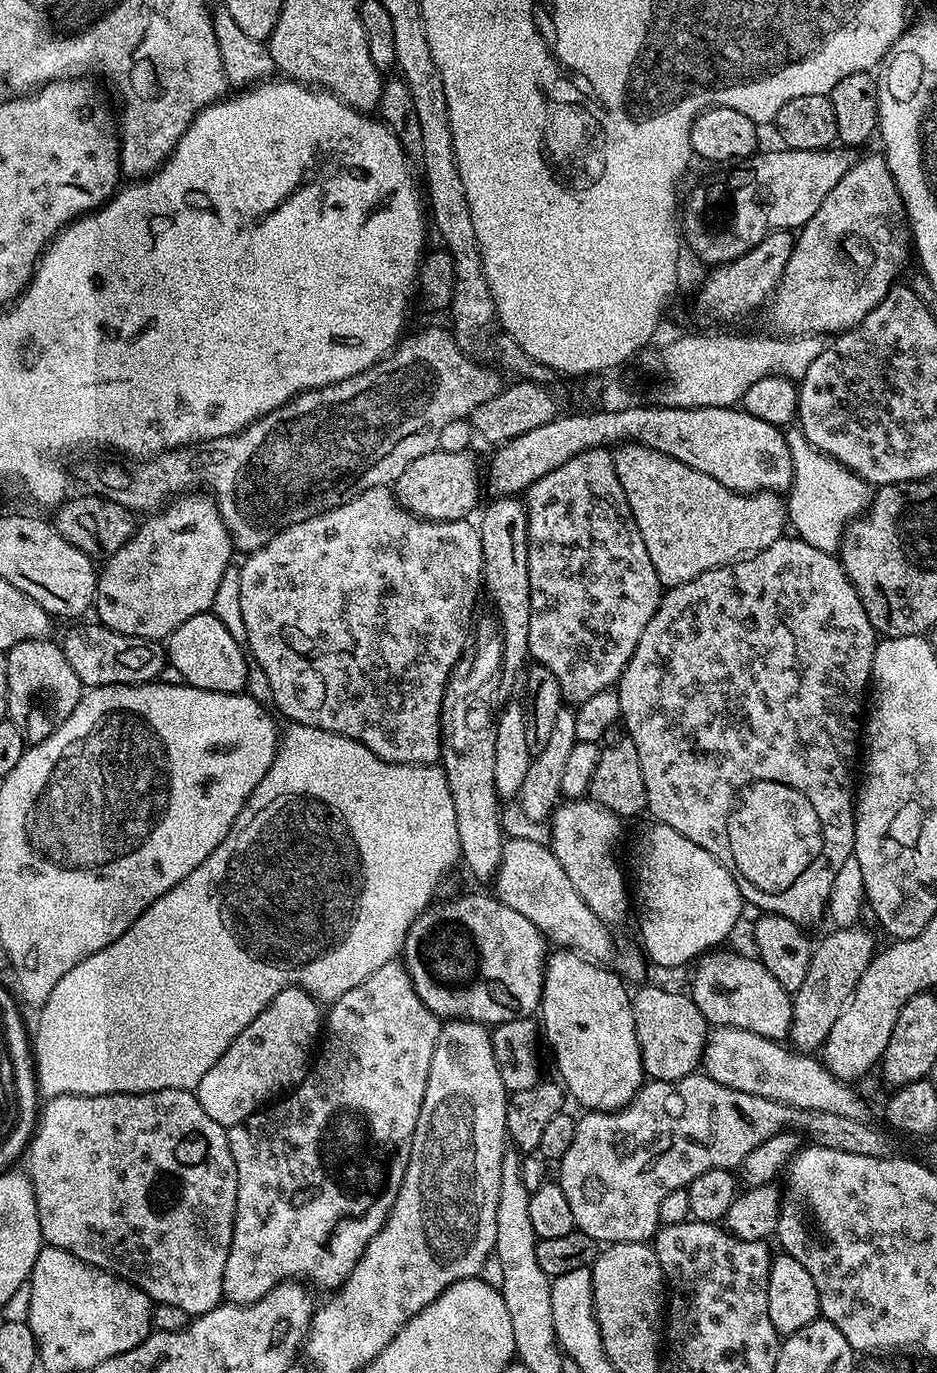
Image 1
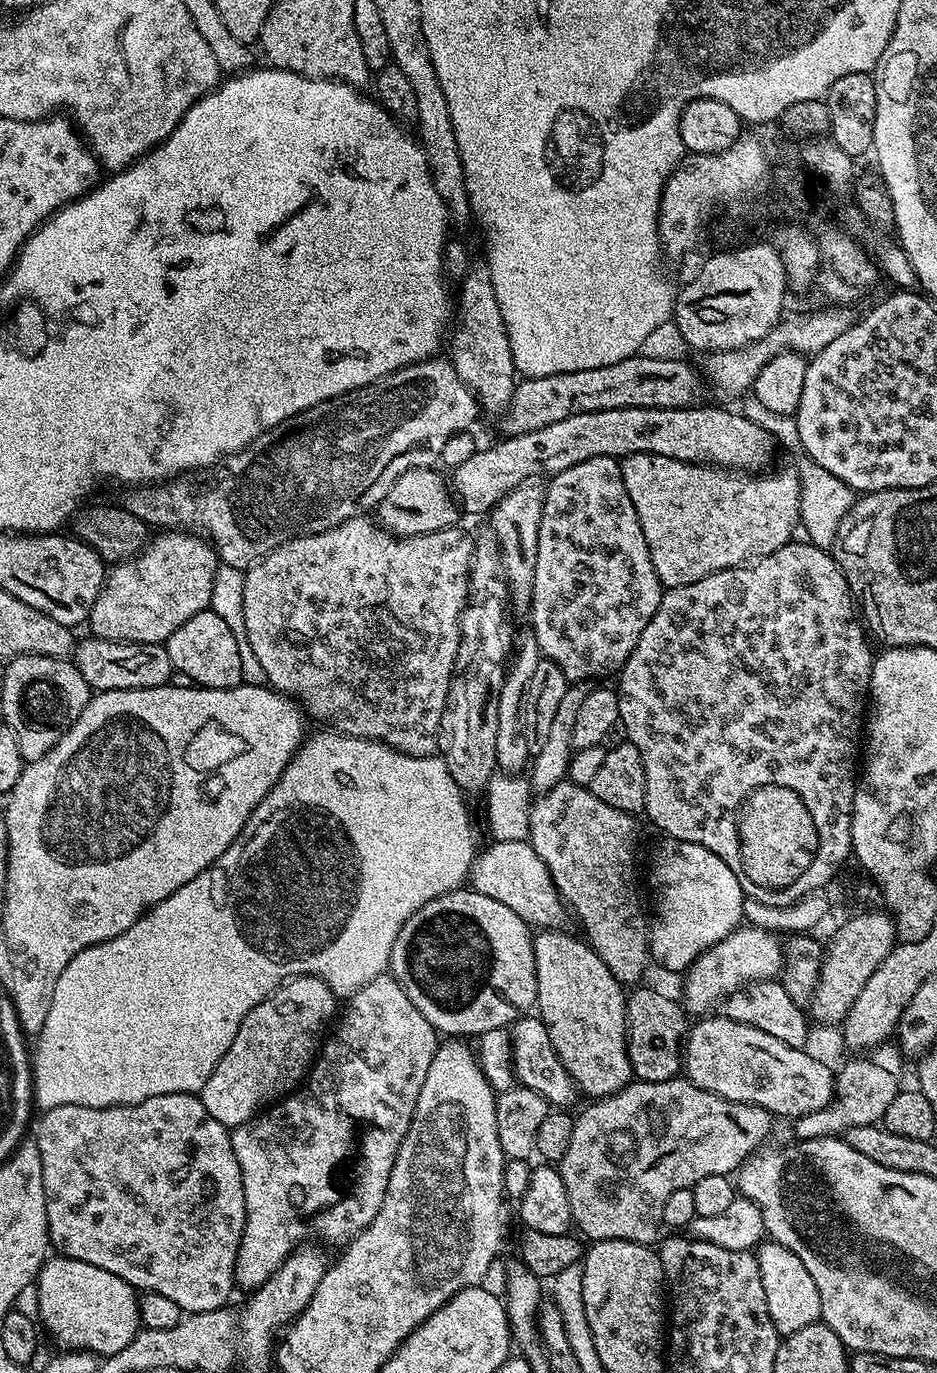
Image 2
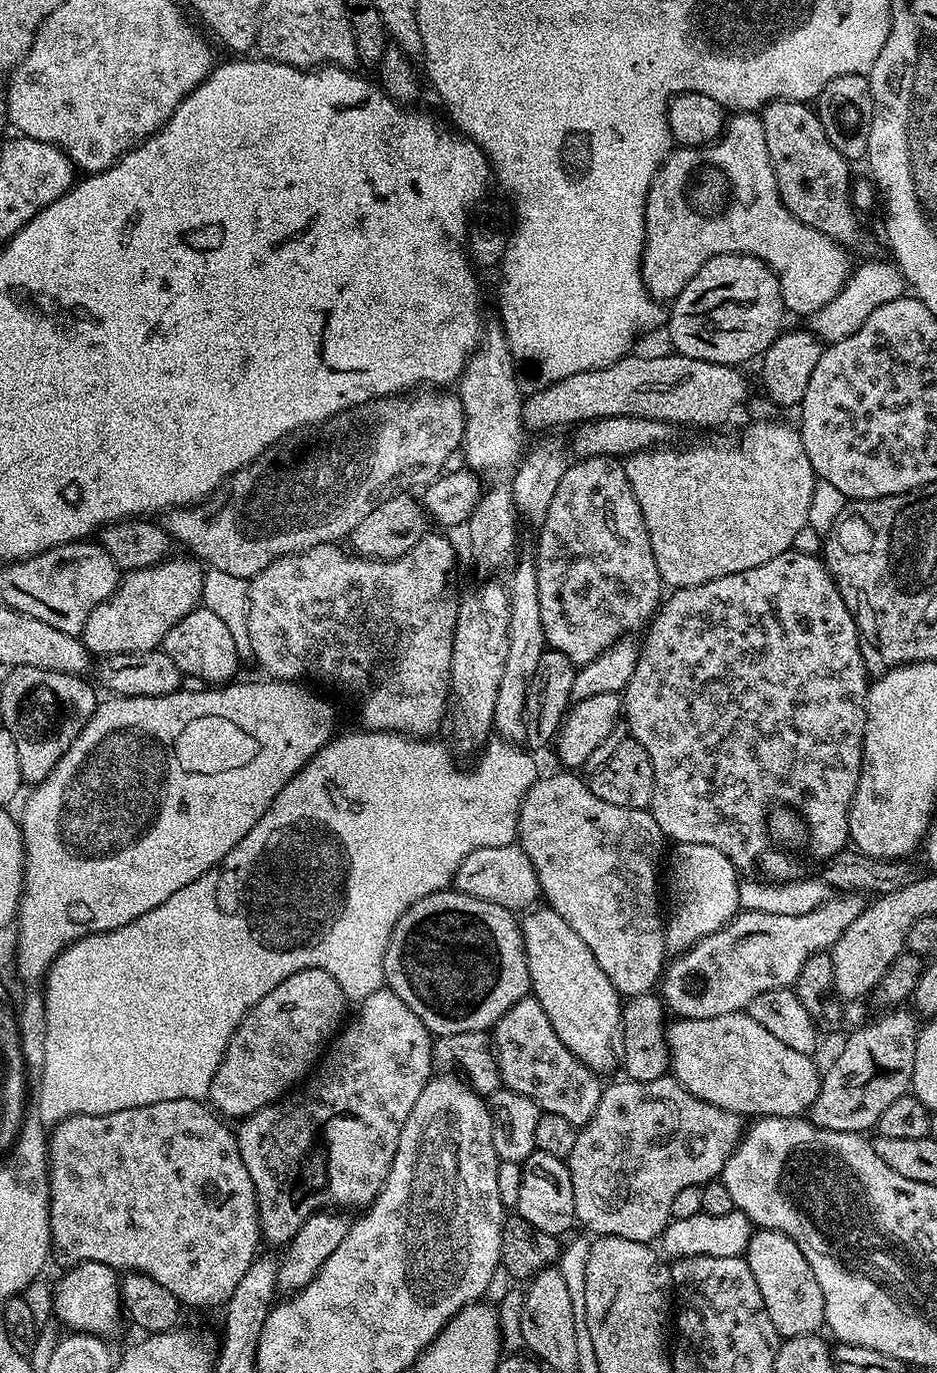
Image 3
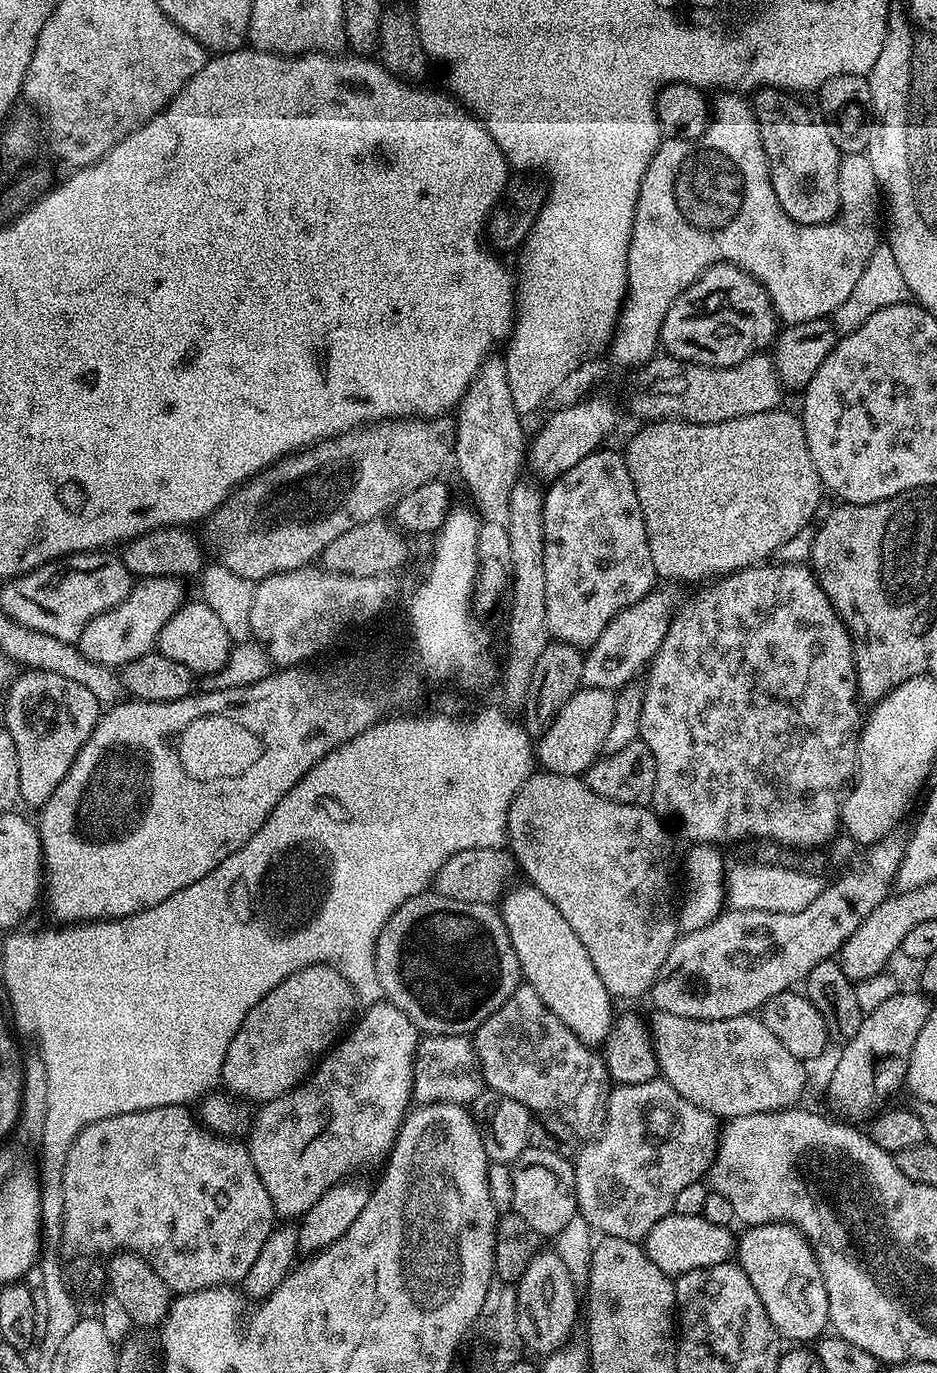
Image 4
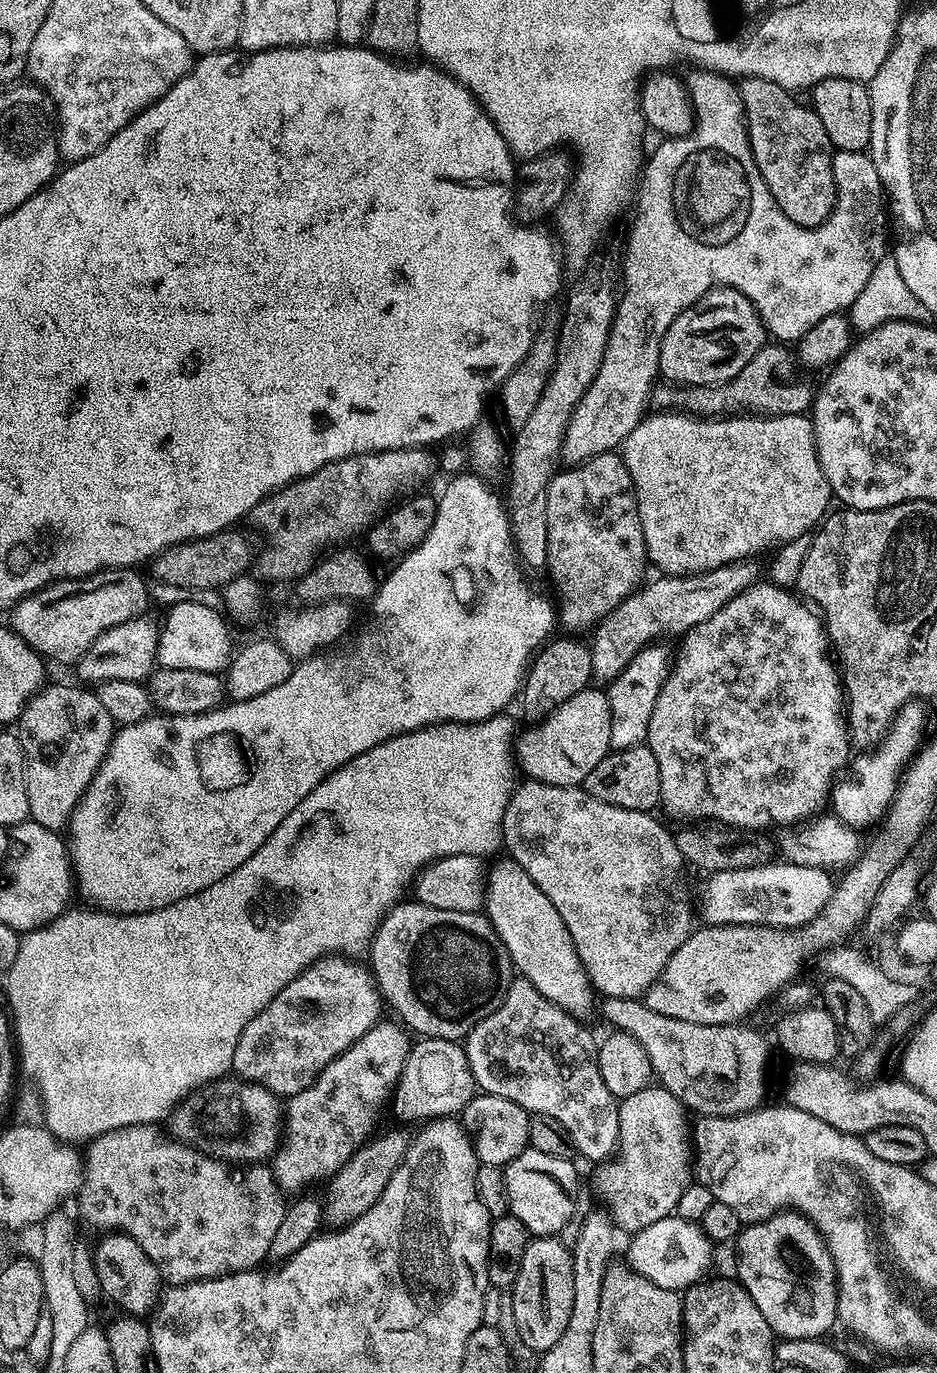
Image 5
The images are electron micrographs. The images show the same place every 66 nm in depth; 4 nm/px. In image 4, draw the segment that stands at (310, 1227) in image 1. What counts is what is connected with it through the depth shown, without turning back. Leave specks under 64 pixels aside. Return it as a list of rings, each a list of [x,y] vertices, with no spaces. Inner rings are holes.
[[[369,1004],[363,1012],[300,1087],[261,1103],[260,1112],[258,1108],[255,1113],[246,1147],[254,1162],[254,1170],[258,1170],[258,1178],[262,1178],[262,1186],[266,1186],[266,1194],[270,1194],[277,1217],[303,1216],[328,1188],[347,1181],[351,1172],[360,1172],[371,1164],[379,1165],[392,1151],[396,1135],[410,1111],[416,1048],[420,1045],[421,1033],[416,1024],[393,1004]]]

